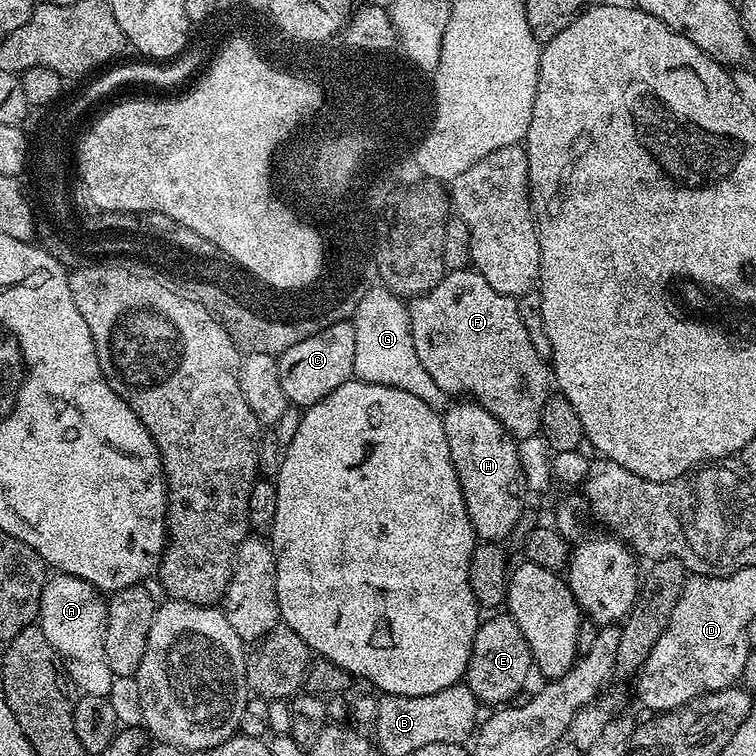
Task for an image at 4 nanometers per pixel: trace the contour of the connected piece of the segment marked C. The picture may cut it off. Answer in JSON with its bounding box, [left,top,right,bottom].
[276,320,354,410]

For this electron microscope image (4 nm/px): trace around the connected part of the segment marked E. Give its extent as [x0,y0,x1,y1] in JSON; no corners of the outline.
[466,614,533,705]

